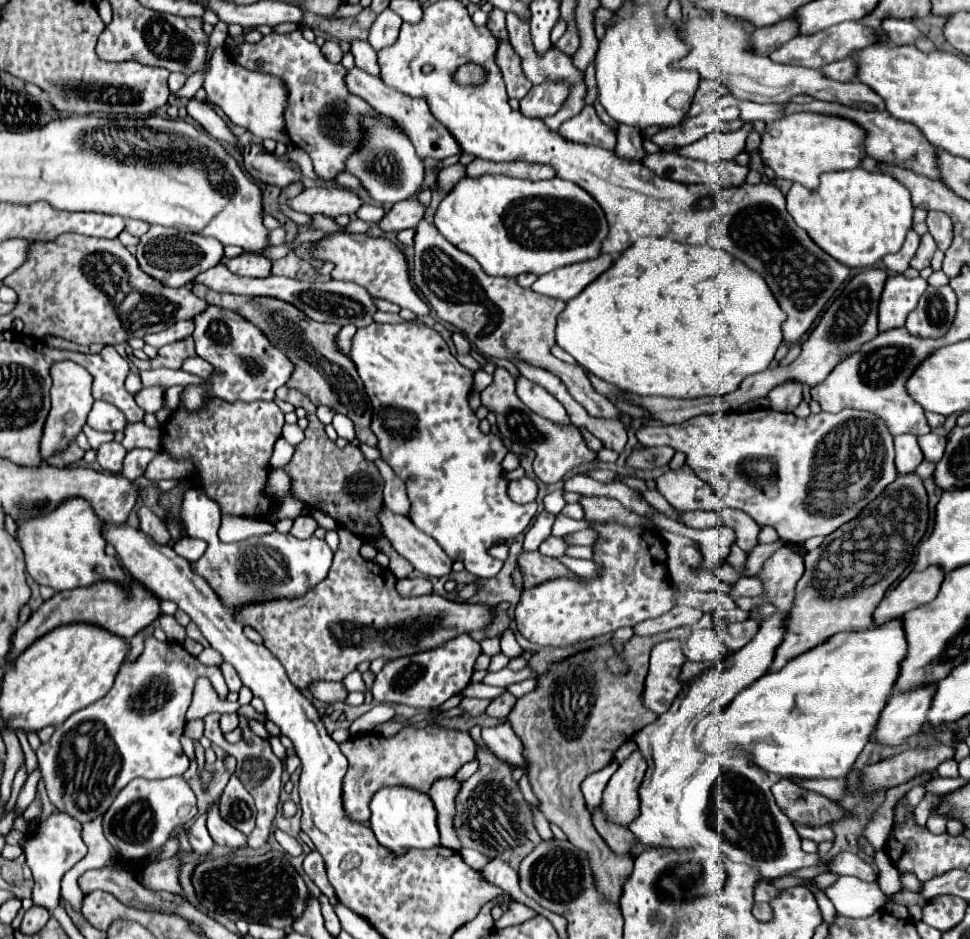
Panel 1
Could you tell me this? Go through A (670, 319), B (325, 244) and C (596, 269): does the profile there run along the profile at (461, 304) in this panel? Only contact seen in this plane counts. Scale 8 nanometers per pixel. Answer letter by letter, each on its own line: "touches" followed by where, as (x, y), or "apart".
A: touches (556, 320)
B: touches (418, 292)
C: touches (546, 295)

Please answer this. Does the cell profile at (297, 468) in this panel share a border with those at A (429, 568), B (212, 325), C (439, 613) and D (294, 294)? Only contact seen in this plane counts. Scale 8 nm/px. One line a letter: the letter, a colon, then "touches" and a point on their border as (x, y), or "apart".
A: touches (389, 543)
B: touches (279, 387)
C: touches (351, 531)
D: apart

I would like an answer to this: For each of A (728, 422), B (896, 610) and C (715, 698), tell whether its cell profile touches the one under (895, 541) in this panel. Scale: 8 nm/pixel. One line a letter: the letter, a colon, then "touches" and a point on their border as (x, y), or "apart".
A: touches (863, 507)
B: touches (876, 607)
C: touches (779, 643)

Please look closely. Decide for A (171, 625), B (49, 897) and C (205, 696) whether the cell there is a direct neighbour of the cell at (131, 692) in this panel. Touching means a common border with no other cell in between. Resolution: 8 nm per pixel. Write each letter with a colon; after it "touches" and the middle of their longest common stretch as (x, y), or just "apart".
A: touches (173, 643)
B: touches (71, 816)
C: touches (193, 691)

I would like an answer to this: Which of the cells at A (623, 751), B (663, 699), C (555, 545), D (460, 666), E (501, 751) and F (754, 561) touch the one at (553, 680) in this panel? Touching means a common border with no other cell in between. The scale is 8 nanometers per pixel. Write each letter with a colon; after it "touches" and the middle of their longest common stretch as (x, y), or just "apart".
A: touches (618, 747)
B: touches (647, 673)
C: apart
D: apart
E: touches (520, 741)
F: apart

